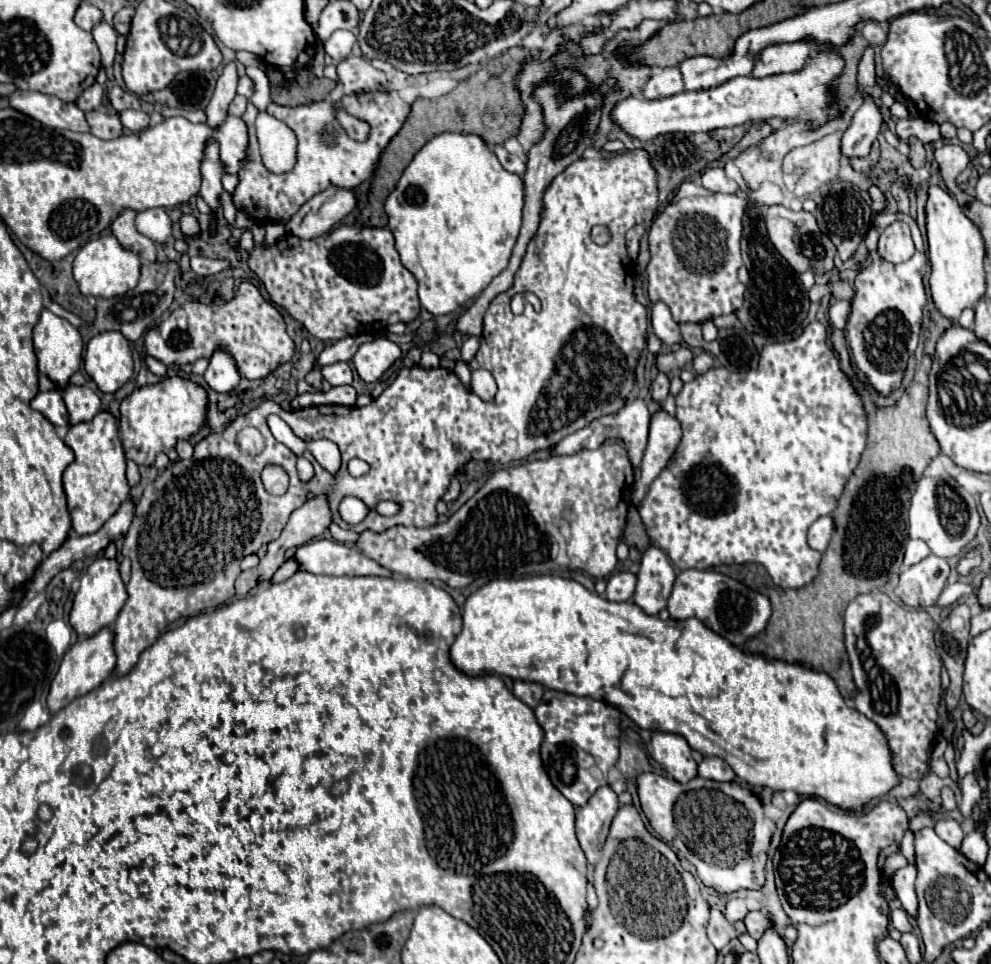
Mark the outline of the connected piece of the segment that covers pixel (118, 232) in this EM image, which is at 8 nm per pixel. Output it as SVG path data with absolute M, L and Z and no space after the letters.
M123 209L123 213L113 221L111 231L127 251L137 253L145 261L155 261L155 243L137 231L133 209Z

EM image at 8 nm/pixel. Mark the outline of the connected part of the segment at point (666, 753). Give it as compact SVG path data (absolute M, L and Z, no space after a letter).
M655 731L651 735L651 757L679 783L697 777L697 763L691 757L691 747L681 735Z

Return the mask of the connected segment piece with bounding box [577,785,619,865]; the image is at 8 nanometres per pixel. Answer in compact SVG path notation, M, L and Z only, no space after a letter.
M609 785L599 787L589 803L577 809L577 839L587 861L593 865L601 857L601 841L605 839L617 809L617 795Z

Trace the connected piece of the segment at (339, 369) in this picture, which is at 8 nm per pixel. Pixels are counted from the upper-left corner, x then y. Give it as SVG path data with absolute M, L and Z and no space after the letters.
M339 361L339 363L331 363L327 367L321 367L321 373L323 377L333 385L345 385L345 383L351 383L353 381L353 373L351 373L351 367L349 363L345 361Z

